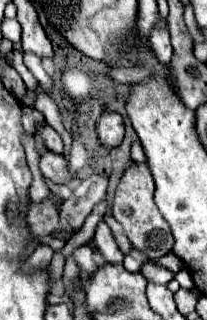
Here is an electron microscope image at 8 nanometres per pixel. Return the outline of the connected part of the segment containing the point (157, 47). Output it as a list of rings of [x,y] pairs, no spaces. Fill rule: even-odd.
[[[162,21],[150,37],[150,49],[154,53],[154,57],[158,59],[158,63],[168,63],[172,59],[172,45],[170,45],[170,33],[168,33],[168,25],[166,21]]]

